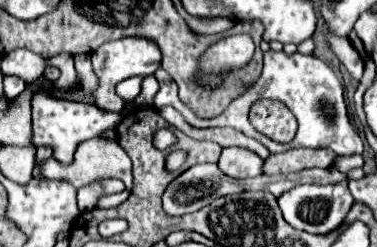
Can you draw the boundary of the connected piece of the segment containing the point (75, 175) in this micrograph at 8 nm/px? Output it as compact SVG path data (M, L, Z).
M96 136L96 138L90 138L86 142L82 142L76 150L76 156L74 156L74 162L72 162L72 168L70 168L70 184L74 188L82 188L82 186L88 186L90 182L98 182L98 180L104 180L104 178L120 178L126 189L120 194L108 194L108 196L100 196L100 202L96 204L98 208L112 208L112 206L118 206L122 204L133 186L132 162L128 158L128 154L118 146L116 140L112 138L102 138L102 136Z

